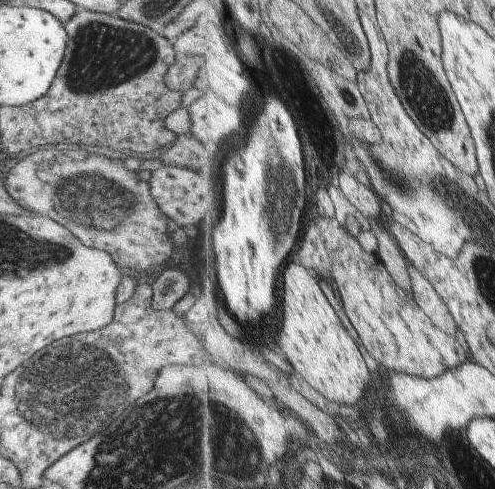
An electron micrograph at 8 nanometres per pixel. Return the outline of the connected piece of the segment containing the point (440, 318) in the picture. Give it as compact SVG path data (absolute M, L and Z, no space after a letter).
M409 265L409 273L413 281L415 301L431 316L439 328L453 336L457 335L457 328L460 328L445 298L415 265Z

